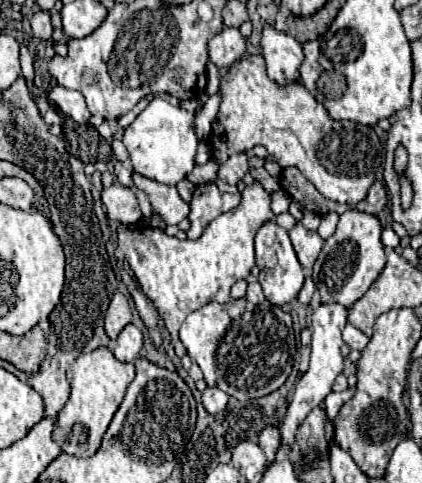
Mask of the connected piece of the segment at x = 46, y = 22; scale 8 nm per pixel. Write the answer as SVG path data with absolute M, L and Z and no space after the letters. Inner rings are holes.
M38 11L38 13L34 13L34 17L32 17L32 33L34 33L34 37L38 37L38 39L50 39L50 35L52 35L52 25L50 25L50 13L48 11Z

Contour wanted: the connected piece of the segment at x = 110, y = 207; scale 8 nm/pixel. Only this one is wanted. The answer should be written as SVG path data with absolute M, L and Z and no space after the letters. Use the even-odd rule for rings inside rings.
M112 183L110 187L106 187L102 191L100 201L102 201L104 209L106 209L108 219L112 219L112 221L134 225L134 223L138 223L142 219L142 211L138 207L136 195L128 187Z

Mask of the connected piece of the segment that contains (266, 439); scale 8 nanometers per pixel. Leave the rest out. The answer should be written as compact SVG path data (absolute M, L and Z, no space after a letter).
M280 423L264 427L262 433L258 435L258 445L266 455L266 467L272 465L276 461L278 449L280 449Z

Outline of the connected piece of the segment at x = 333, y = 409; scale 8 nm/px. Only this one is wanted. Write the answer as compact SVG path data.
M348 388L343 392L331 392L330 395L326 397L326 401L324 401L324 411L326 411L326 417L330 419L332 425L334 425L336 417L338 417L340 407L342 407L346 401L350 400L354 393L354 388Z

